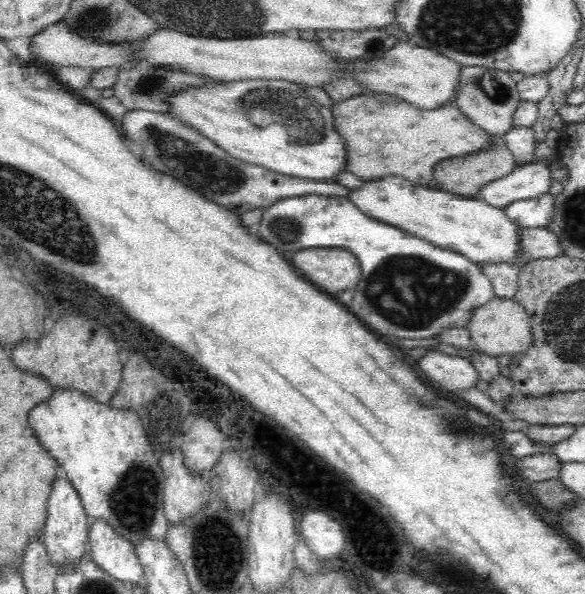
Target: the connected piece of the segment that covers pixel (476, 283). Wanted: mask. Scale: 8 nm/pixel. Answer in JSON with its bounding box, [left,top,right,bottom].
[254,195,495,338]

